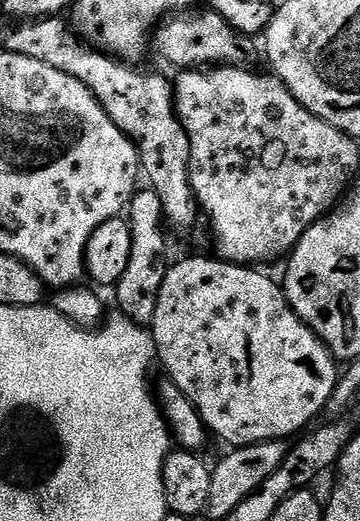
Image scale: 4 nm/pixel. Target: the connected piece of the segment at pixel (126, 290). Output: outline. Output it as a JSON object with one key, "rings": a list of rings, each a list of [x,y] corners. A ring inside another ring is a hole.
{"rings":[[[138,189],[127,211],[127,221],[131,228],[131,260],[127,260],[127,268],[117,281],[116,309],[130,318],[137,326],[152,327],[155,320],[155,308],[159,304],[159,288],[165,279],[167,261],[165,262],[165,230],[163,221],[165,213],[163,204],[154,190]]]}

